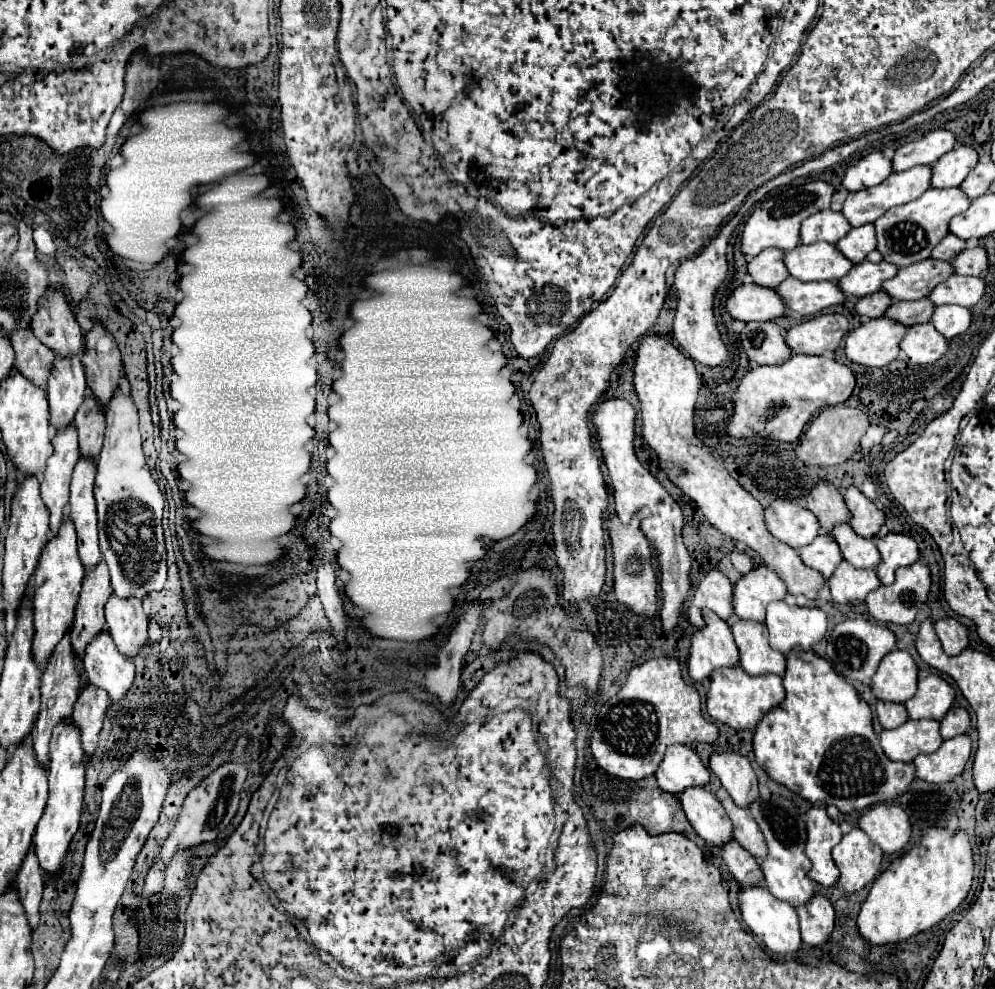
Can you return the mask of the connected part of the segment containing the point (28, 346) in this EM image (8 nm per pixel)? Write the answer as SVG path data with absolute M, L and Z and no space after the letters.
M20 329L10 335L10 343L16 351L16 363L14 369L24 375L28 381L32 381L36 387L46 389L48 377L52 373L54 353L44 347L30 329Z

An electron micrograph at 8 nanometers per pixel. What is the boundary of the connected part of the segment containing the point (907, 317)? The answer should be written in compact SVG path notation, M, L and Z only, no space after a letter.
M918 299L918 301L896 301L888 307L884 313L888 319L894 319L906 327L916 323L928 323L934 313L934 303L930 299Z

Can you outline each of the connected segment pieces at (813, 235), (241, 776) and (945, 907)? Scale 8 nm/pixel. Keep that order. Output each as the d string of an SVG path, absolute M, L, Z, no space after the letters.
M826 209L804 219L800 227L800 239L804 245L812 245L816 241L838 243L838 239L842 239L848 231L850 231L850 223L846 221L846 217L838 211Z
M240 737L236 743L236 749L232 753L232 761L222 765L220 769L216 769L212 775L208 775L198 787L194 787L194 791L188 793L188 797L184 799L184 805L178 813L176 825L172 829L172 833L168 835L168 839L164 841L160 853L156 855L154 865L150 867L146 879L144 879L144 891L142 891L142 899L150 899L152 895L160 893L164 889L164 871L170 865L172 857L176 851L184 851L184 849L192 849L200 843L206 841L214 841L218 837L218 833L222 829L228 827L228 823L232 821L232 817L238 811L238 799L240 799L240 791L242 785L246 781L246 765L244 765L244 749L246 749L246 737Z
M928 827L918 843L876 877L858 915L858 929L866 941L876 945L904 941L928 931L966 899L972 877L970 837L964 831L950 833L944 827Z

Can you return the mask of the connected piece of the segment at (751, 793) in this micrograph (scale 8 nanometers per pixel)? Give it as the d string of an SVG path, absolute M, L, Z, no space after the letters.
M712 753L708 765L738 807L748 807L748 803L758 797L756 773L744 755Z

